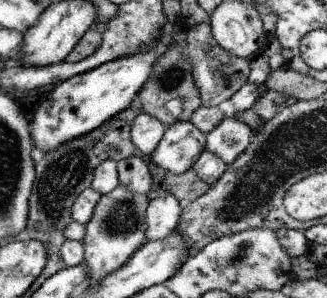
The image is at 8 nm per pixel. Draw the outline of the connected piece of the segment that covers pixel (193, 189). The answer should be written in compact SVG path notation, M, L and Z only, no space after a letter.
M193 167L186 170L183 174L167 172L164 182L168 192L179 202L188 200L188 202L192 203L196 198L203 196L210 188L206 182L203 182L198 177Z

